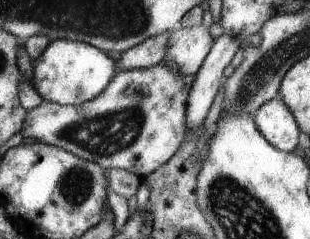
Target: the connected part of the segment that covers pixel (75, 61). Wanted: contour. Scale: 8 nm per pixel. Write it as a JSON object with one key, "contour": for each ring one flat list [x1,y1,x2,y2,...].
{"contour":[[65,39,52,41,32,65,33,88,44,101,58,105,81,106,100,97,118,72,117,63,106,52,88,43]]}

